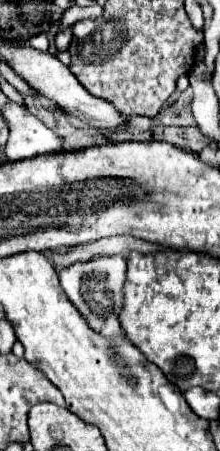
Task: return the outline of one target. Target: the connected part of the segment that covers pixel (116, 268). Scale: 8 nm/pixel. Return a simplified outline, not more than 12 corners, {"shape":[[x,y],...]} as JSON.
{"shape":[[103,255],[59,271],[67,299],[103,337],[119,325],[127,261]]}

